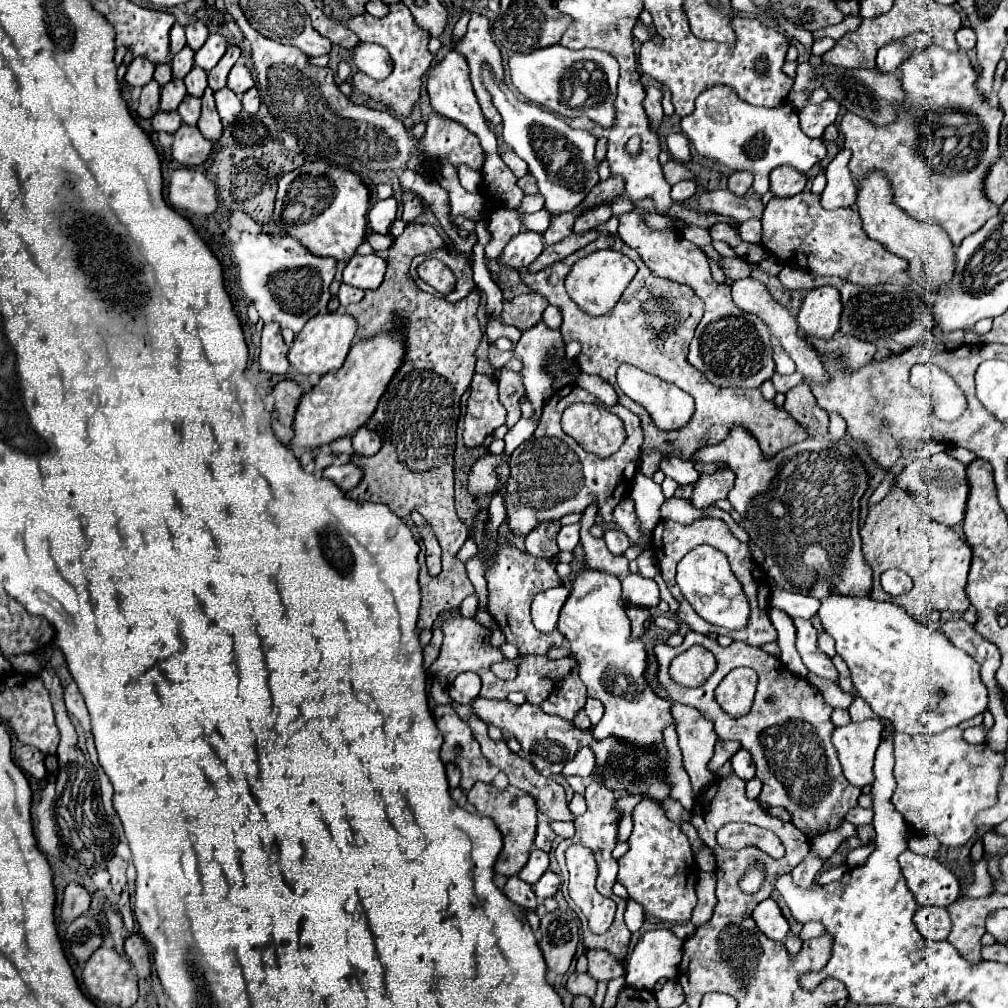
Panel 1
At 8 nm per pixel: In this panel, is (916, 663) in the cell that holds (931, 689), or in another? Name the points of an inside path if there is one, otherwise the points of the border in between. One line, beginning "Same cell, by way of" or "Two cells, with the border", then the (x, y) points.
Same cell, by way of (914, 679)

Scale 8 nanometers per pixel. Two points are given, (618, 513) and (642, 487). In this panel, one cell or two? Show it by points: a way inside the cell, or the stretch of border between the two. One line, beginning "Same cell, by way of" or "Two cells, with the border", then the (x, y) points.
Two cells, with the border (630, 494), (631, 498), (635, 501), (635, 516), (637, 517), (640, 535), (642, 539), (649, 538)

